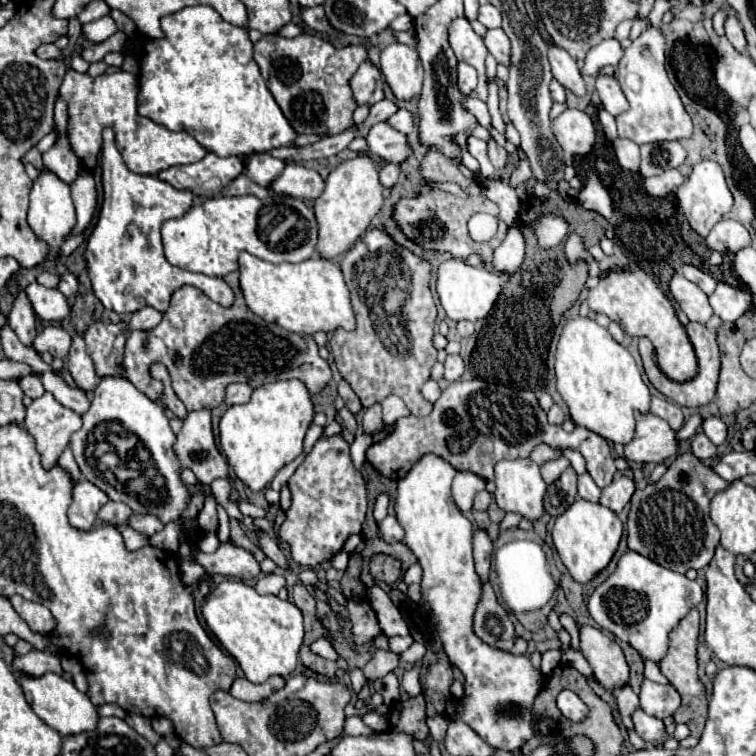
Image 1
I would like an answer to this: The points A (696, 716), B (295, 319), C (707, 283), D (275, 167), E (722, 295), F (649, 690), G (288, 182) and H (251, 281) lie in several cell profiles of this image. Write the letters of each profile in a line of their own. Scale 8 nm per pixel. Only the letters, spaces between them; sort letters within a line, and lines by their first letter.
A
B H
C
D
E
F
G

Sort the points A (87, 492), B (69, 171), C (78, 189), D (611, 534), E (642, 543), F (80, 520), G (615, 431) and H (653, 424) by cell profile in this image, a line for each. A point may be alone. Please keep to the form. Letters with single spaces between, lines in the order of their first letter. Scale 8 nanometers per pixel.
A F
B
C
D
E
G
H

